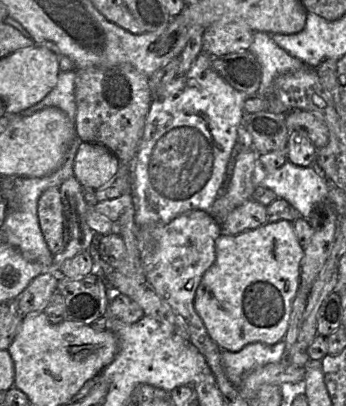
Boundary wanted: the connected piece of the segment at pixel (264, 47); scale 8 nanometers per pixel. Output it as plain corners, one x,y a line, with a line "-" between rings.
254,32
249,50
257,57
261,65
261,84
257,92
263,96
268,97
271,94
273,82
280,75
309,67
279,47
265,32

